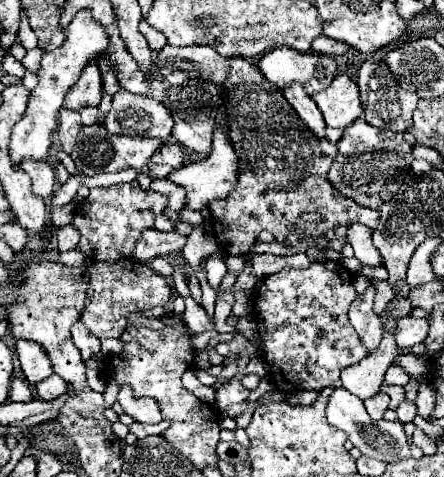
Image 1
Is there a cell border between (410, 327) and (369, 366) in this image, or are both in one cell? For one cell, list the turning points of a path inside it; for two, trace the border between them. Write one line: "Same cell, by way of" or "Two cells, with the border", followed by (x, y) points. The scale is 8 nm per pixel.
Two cells, with the border (403, 354), (400, 353), (394, 347), (394, 325), (395, 322), (399, 320), (399, 318), (410, 315)

